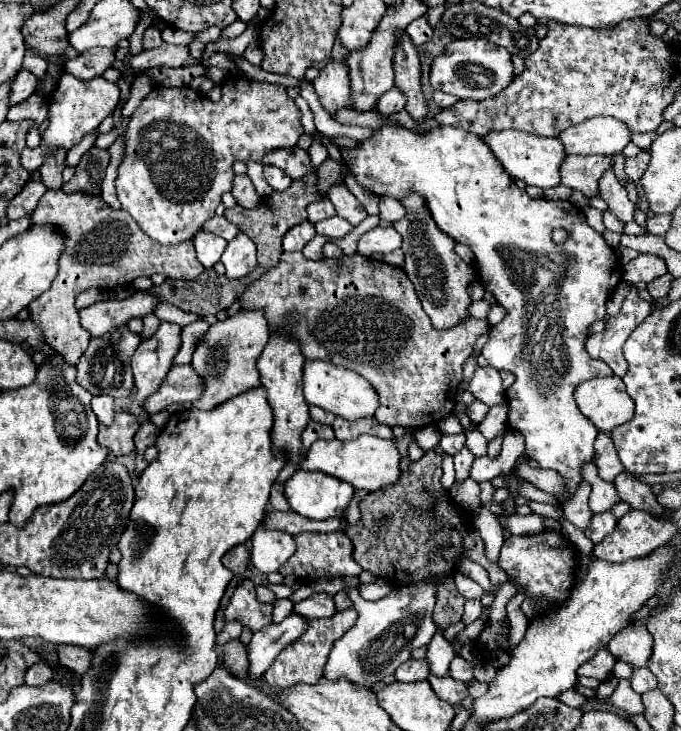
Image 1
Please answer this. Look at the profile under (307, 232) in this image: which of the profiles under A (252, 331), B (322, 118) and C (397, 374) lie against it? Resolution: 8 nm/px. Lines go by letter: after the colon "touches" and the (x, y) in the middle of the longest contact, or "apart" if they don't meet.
A: apart
B: apart
C: touches (292, 251)

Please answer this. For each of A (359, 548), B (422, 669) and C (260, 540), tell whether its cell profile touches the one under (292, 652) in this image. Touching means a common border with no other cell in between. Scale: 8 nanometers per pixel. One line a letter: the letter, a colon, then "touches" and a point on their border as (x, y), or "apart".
A: apart
B: apart
C: apart

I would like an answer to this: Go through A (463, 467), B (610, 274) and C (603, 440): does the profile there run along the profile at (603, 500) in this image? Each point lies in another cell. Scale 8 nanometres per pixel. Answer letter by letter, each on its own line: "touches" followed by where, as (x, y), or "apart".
A: apart
B: touches (582, 467)
C: touches (599, 474)

